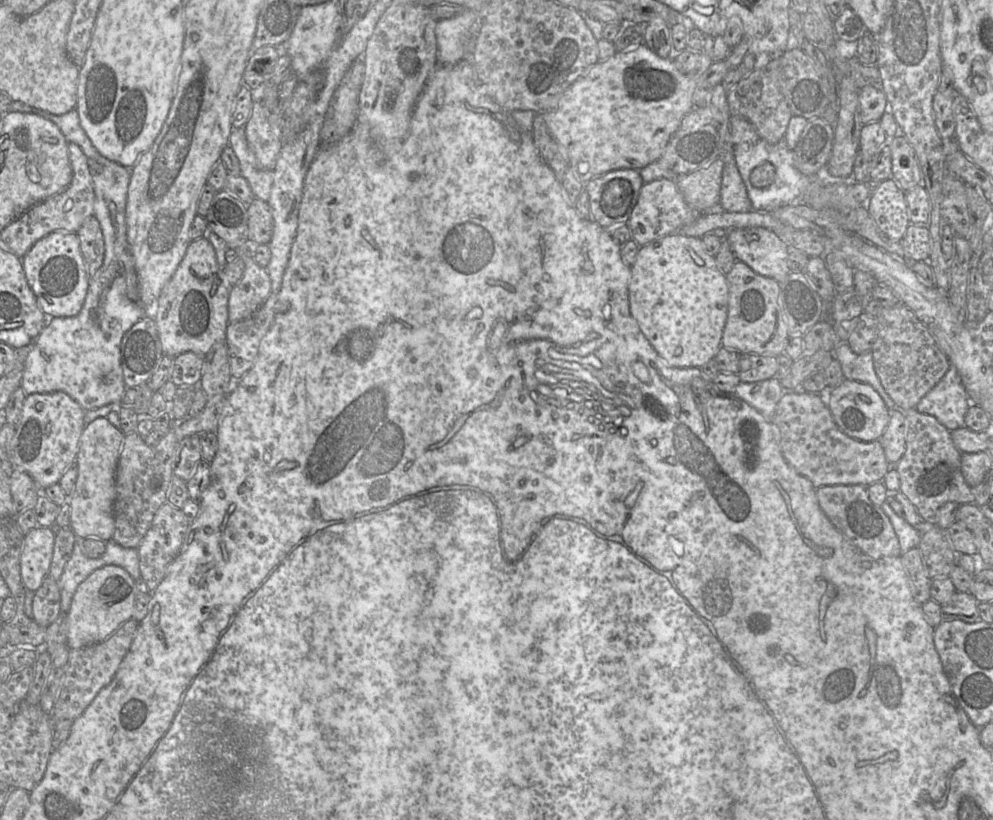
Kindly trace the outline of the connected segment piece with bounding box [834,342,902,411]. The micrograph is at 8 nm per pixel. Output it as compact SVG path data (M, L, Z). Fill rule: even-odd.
M839 342L834 349L834 358L840 362L847 380L870 384L882 397L890 411L902 410L894 403L882 386L875 372L871 351L857 354L850 348L847 342Z

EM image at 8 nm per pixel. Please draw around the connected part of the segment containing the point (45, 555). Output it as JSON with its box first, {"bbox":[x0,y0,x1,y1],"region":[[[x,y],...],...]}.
{"bbox":[20,527,55,591],"region":[[[34,527],[24,536],[20,574],[26,590],[36,591],[48,576],[55,533],[49,527]]]}

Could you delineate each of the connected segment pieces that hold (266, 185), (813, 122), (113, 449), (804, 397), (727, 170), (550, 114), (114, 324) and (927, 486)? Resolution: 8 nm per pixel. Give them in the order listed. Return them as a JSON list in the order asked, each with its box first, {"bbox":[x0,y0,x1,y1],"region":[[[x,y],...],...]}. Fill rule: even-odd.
[{"bbox":[228,127,274,201],"region":[[[244,127],[231,130],[228,145],[233,149],[238,158],[240,175],[247,180],[254,197],[267,201],[271,193],[274,169],[266,170],[258,166],[256,157],[248,146]]]},{"bbox":[794,117,835,176],"region":[[[823,117],[809,119],[794,151],[794,165],[806,176],[816,176],[830,158],[835,128]]]},{"bbox":[68,417,125,542],"region":[[[99,417],[85,426],[78,447],[75,461],[77,468],[77,480],[73,494],[68,498],[70,506],[69,528],[77,538],[96,538],[105,542],[112,540],[115,526],[114,501],[115,501],[115,480],[116,469],[123,445],[125,434],[121,429],[113,426],[106,417]]]},{"bbox":[774,388,891,488],"region":[[[830,388],[820,393],[787,390],[774,415],[780,450],[787,463],[815,488],[831,485],[870,486],[883,481],[891,466],[880,440],[862,442],[843,433],[827,406]]]},{"bbox":[720,162,751,212],"region":[[[724,162],[720,189],[720,206],[725,212],[750,212],[751,201],[736,162]]]},{"bbox":[536,44,713,183],"region":[[[645,44],[637,45],[631,49],[623,52],[616,52],[613,56],[606,60],[598,61],[592,67],[590,67],[583,75],[573,81],[570,86],[562,94],[558,101],[557,106],[546,112],[536,113],[542,114],[546,122],[547,128],[557,142],[563,147],[564,152],[567,154],[567,161],[569,167],[572,167],[577,178],[587,183],[591,178],[605,174],[607,172],[618,170],[618,169],[635,169],[640,170],[648,164],[657,161],[662,156],[664,148],[666,147],[669,139],[673,133],[678,129],[683,117],[688,114],[693,108],[692,96],[695,91],[699,78],[707,71],[710,65],[713,63],[712,44],[705,44],[701,50],[701,61],[695,71],[690,74],[681,73],[674,64],[673,58],[661,58],[653,51],[651,51]]]},{"bbox":[10,101,146,411],"region":[[[13,101],[10,111],[32,113],[52,121],[68,143],[77,144],[88,159],[104,164],[102,173],[91,172],[95,194],[94,216],[100,223],[104,238],[103,263],[90,278],[83,307],[76,316],[47,318],[46,326],[30,347],[20,387],[26,396],[65,392],[85,411],[119,404],[127,389],[121,367],[121,341],[123,335],[146,316],[146,309],[137,296],[137,275],[126,233],[126,203],[131,171],[106,159],[95,149],[80,125],[76,108],[63,115],[54,115],[21,101]]]},{"bbox":[895,408,974,526],"region":[[[916,408],[902,413],[908,418],[908,433],[906,451],[895,465],[900,479],[900,492],[927,523],[937,526],[939,509],[947,502],[959,505],[974,503],[974,489],[963,477],[962,453],[954,444],[951,431],[934,416],[920,413]]]}]

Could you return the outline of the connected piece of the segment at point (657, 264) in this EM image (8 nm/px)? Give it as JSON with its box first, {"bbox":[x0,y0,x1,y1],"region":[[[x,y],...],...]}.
{"bbox":[628,233,728,368],"region":[[[672,233],[641,246],[631,266],[628,285],[629,312],[655,353],[671,367],[701,368],[714,360],[722,347],[728,311],[728,283],[717,267],[715,256],[707,253],[702,238]]]}

